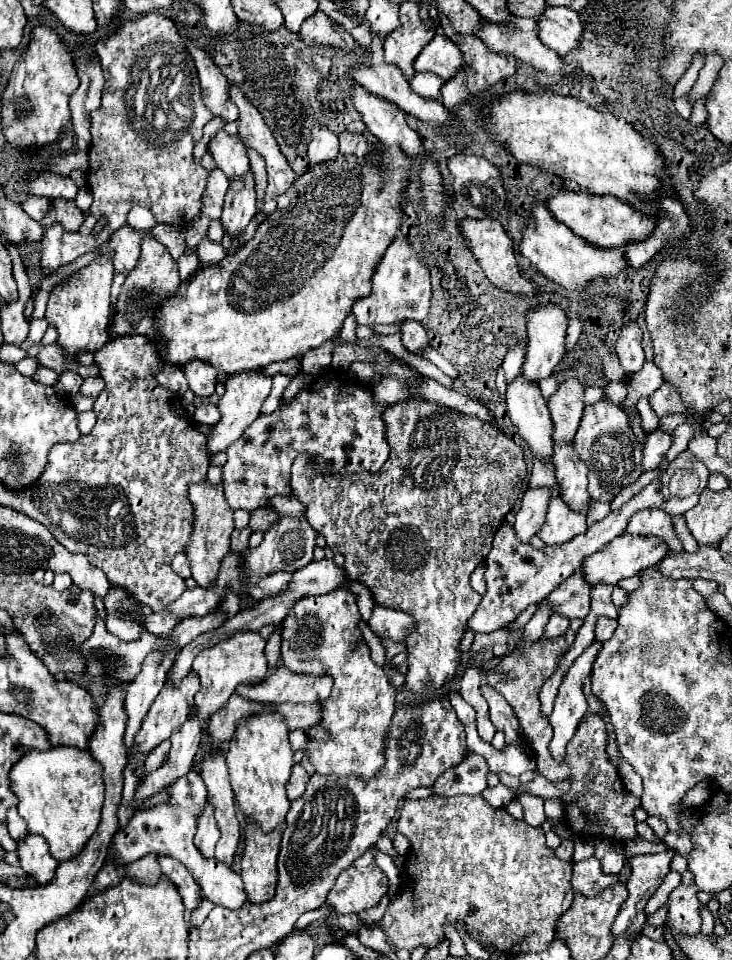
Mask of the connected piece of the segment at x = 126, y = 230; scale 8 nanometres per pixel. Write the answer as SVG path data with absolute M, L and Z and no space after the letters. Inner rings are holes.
M128 225L120 227L114 233L114 239L108 243L108 253L112 251L110 257L114 257L114 267L116 271L128 273L140 255L140 241L146 233L142 231L132 231Z

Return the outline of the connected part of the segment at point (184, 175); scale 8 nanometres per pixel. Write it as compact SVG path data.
M148 13L136 21L124 21L114 33L96 43L96 53L104 69L106 85L100 109L90 113L92 145L88 149L88 155L92 163L86 177L90 193L94 195L90 213L96 219L106 217L108 225L98 239L94 239L92 235L66 233L60 225L46 229L40 251L42 275L54 273L58 267L72 263L82 253L96 251L96 247L102 245L106 237L110 237L110 231L116 231L116 221L126 221L126 215L134 205L148 207L157 222L182 227L186 227L200 213L202 207L200 199L206 189L208 171L192 161L192 149L202 139L202 129L214 115L200 99L196 65L186 51L174 21L158 13Z

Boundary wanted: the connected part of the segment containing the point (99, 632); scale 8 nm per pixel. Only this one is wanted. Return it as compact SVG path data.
M98 617L98 623L96 623L96 629L94 629L92 637L82 645L82 655L84 655L86 667L88 667L86 677L90 681L94 681L98 677L104 679L104 675L112 675L118 681L130 683L138 675L138 671L142 669L142 661L146 659L146 653L150 653L150 649L154 649L154 645L158 645L158 641L154 641L154 635L152 633L144 633L144 631L142 631L142 637L138 641L124 643L118 637L110 635L106 631L106 627L102 625L102 619Z

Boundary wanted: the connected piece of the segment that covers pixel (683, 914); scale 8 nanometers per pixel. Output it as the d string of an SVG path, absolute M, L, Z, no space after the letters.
M690 871L682 873L682 883L670 893L668 919L678 933L698 933L702 927L700 901L696 897L698 887L694 885L694 875Z

